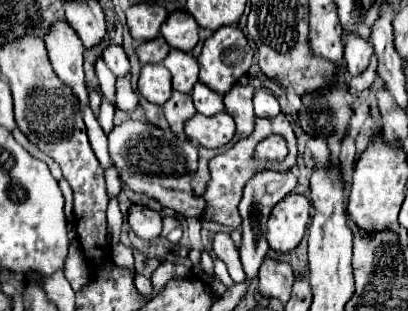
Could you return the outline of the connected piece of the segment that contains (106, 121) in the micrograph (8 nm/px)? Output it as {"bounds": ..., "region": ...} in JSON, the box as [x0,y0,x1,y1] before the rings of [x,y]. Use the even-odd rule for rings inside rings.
{"bounds":[98,96,114,132],"region":[[[102,96],[102,102],[100,102],[100,114],[98,114],[98,122],[100,122],[100,126],[102,126],[102,130],[104,132],[108,132],[108,130],[112,130],[112,126],[114,126],[114,106],[108,102],[108,100],[104,100],[104,96]]]}

